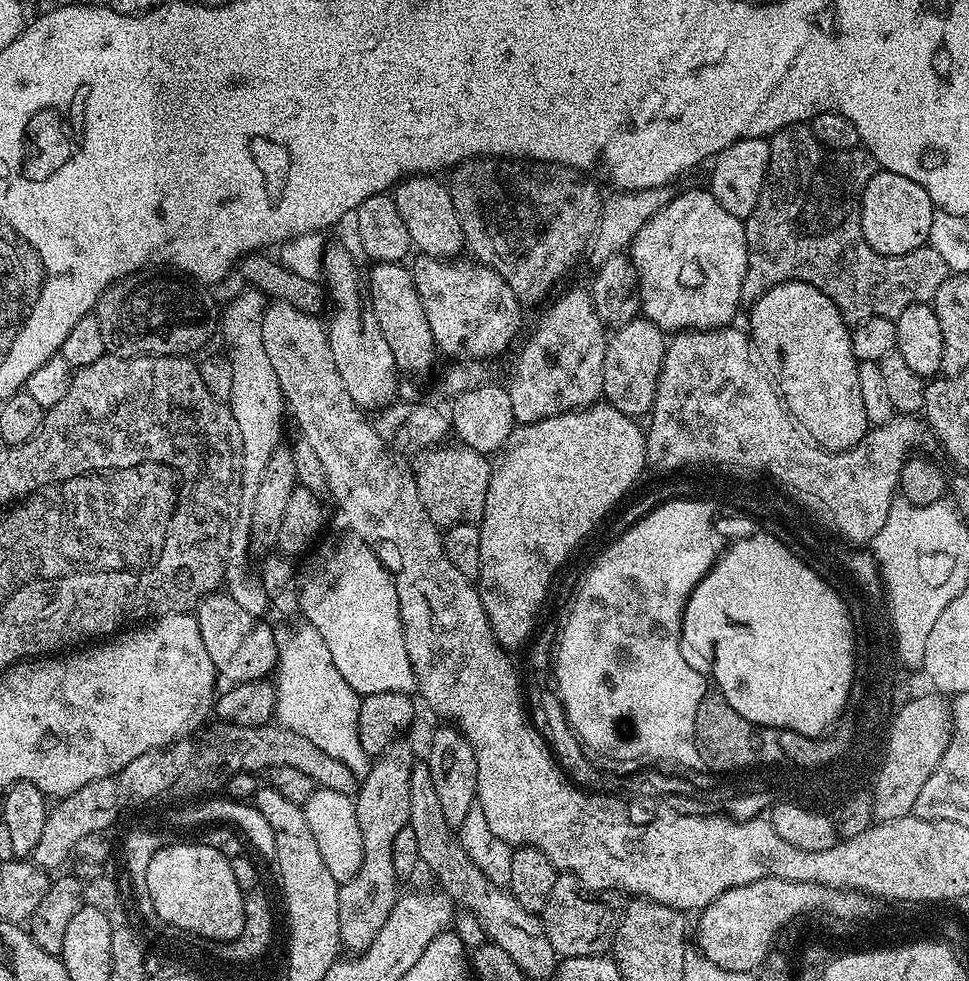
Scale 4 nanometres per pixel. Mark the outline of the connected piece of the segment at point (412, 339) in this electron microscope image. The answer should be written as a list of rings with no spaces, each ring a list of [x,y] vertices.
[[[376,262],[371,267],[368,276],[366,272],[366,296],[378,318],[378,326],[382,326],[382,335],[390,346],[390,354],[394,354],[396,367],[401,373],[424,376],[438,357],[438,349],[434,334],[430,334],[430,322],[426,322],[426,310],[422,310],[422,298],[418,298],[418,290],[414,286],[411,267],[400,262]]]

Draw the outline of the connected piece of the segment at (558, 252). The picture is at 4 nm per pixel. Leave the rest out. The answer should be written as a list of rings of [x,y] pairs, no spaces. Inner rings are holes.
[[[496,158],[466,160],[451,169],[449,176],[452,177],[447,177],[446,183],[458,222],[462,222],[467,251],[479,263],[499,274],[506,286],[514,290],[521,305],[528,306],[546,299],[548,291],[579,262],[583,252],[585,255],[600,221],[602,192],[583,172],[567,168],[564,164],[521,166],[512,162],[508,172],[499,172],[500,164],[501,161]]]

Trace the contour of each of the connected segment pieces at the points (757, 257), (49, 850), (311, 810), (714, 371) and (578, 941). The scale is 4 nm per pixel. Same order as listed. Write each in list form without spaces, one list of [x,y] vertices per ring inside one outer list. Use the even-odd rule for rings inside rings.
[[[807,123],[791,124],[778,130],[768,140],[770,158],[764,175],[762,194],[758,206],[744,220],[744,233],[748,243],[746,278],[742,278],[740,299],[745,305],[755,304],[766,290],[787,280],[801,280],[826,294],[834,306],[844,315],[850,326],[855,326],[871,316],[885,316],[895,320],[906,306],[931,304],[938,286],[946,282],[949,270],[942,257],[930,247],[910,250],[910,254],[883,256],[868,245],[862,234],[860,221],[860,196],[866,182],[878,171],[876,159],[863,147],[845,152],[833,152],[824,148],[814,138]]]
[[[111,779],[89,782],[78,790],[59,801],[57,808],[53,807],[46,818],[46,827],[42,829],[42,838],[38,838],[38,846],[34,846],[30,860],[45,870],[53,870],[59,864],[68,860],[71,852],[75,853],[80,847],[82,838],[95,832],[107,833],[106,830],[116,820],[120,808],[116,805],[118,788]]]
[[[317,787],[302,807],[306,822],[310,822],[312,840],[318,842],[318,854],[322,862],[326,862],[326,870],[336,879],[337,885],[347,884],[364,865],[362,830],[358,822],[355,799],[329,788]]]
[[[736,326],[726,328],[709,328],[707,330],[685,330],[677,332],[667,341],[664,349],[664,361],[660,367],[660,377],[658,378],[658,386],[656,387],[656,401],[652,403],[650,419],[646,424],[646,454],[648,455],[648,464],[651,467],[656,467],[656,470],[664,468],[672,468],[672,465],[684,464],[687,462],[716,462],[728,463],[735,462],[739,464],[755,465],[760,468],[765,466],[769,468],[775,476],[780,476],[782,480],[786,479],[791,484],[796,484],[797,488],[808,489],[813,495],[818,496],[820,500],[824,500],[828,508],[832,511],[832,516],[839,523],[839,528],[844,529],[844,533],[848,533],[852,540],[852,544],[862,546],[866,543],[866,538],[876,532],[876,528],[880,528],[880,524],[884,521],[885,508],[888,506],[890,495],[898,492],[900,487],[900,475],[902,474],[902,466],[908,461],[908,457],[913,455],[914,450],[920,450],[927,440],[930,440],[930,429],[923,419],[917,418],[912,414],[896,414],[893,415],[889,424],[878,424],[869,427],[869,430],[864,437],[860,439],[860,446],[857,451],[846,457],[832,457],[821,455],[821,448],[812,448],[810,442],[800,433],[799,428],[796,428],[798,422],[792,417],[788,407],[784,401],[780,399],[779,391],[770,379],[769,373],[758,363],[757,357],[754,355],[752,341],[747,331],[739,332]]]
[[[557,875],[554,890],[550,890],[550,902],[546,902],[542,913],[546,938],[550,938],[550,946],[557,957],[602,956],[611,949],[618,916],[612,913],[610,905],[600,900],[603,899],[585,891],[575,876]]]

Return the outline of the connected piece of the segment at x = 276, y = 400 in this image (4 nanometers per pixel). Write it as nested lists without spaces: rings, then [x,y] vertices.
[[[244,290],[228,304],[228,309],[223,309],[218,320],[218,328],[224,332],[224,340],[228,343],[226,359],[232,365],[234,374],[234,390],[231,391],[230,407],[234,414],[234,422],[238,422],[238,431],[242,433],[242,458],[244,459],[244,494],[243,499],[251,502],[254,494],[258,494],[258,486],[266,466],[270,466],[270,458],[281,447],[280,431],[284,428],[286,420],[286,405],[284,395],[278,386],[278,374],[274,374],[274,366],[270,366],[270,358],[266,358],[266,346],[262,346],[262,318],[266,307],[266,297],[257,290]]]

